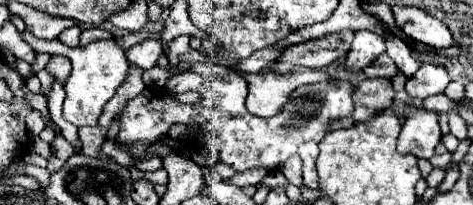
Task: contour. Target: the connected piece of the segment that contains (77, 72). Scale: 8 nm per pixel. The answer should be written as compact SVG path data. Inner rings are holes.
M29 31L22 33L23 39L33 48L35 52L47 52L51 55L67 56L73 64L73 70L65 82L65 102L63 102L63 118L77 128L81 126L97 126L97 120L103 112L103 106L113 98L115 90L119 84L125 80L127 74L127 58L121 46L111 38L111 40L99 40L87 46L77 46L69 48L61 44L59 40L42 40L35 38Z

